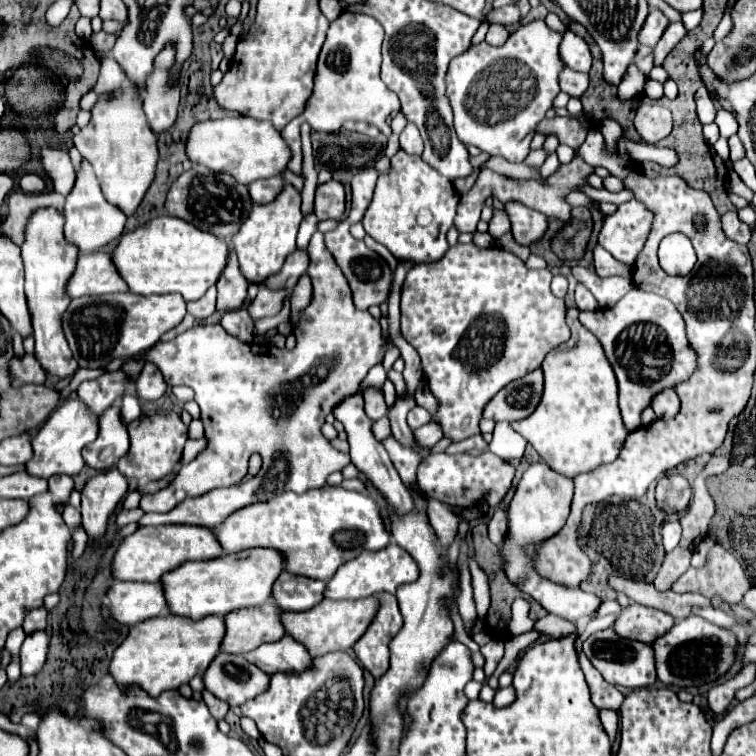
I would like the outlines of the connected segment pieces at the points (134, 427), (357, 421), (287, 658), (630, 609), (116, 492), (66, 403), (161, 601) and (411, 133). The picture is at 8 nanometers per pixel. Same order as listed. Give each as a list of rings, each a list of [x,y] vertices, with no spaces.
[[[161,413],[143,415],[143,417],[131,421],[127,425],[127,431],[129,431],[131,447],[129,447],[127,455],[121,457],[117,463],[117,469],[121,473],[125,473],[127,479],[141,479],[141,477],[163,479],[173,473],[175,465],[183,457],[183,447],[189,437],[187,435],[189,427],[181,421],[179,415],[161,415]]]
[[[355,393],[349,395],[341,401],[341,405],[337,405],[333,409],[333,415],[337,421],[343,423],[345,433],[347,433],[347,441],[351,447],[351,461],[353,465],[383,493],[387,495],[387,501],[397,509],[397,513],[405,513],[405,509],[413,507],[413,501],[409,501],[409,493],[405,489],[405,485],[401,485],[401,479],[397,477],[397,471],[393,467],[393,463],[389,461],[389,455],[385,453],[385,447],[375,439],[373,435],[373,421],[367,417],[365,409],[363,409],[363,395]]]
[[[289,635],[281,637],[273,643],[263,643],[257,649],[245,653],[245,659],[253,665],[257,665],[267,675],[279,673],[279,671],[301,671],[307,669],[311,655],[305,653],[305,647],[297,641],[293,641]]]
[[[637,603],[623,607],[613,623],[613,629],[619,633],[619,637],[643,643],[653,643],[661,633],[669,631],[671,627],[673,617]]]
[[[115,467],[101,471],[85,481],[81,491],[81,515],[89,537],[99,537],[105,533],[107,519],[123,501],[125,493],[127,479]]]
[[[79,397],[75,399],[63,399],[61,405],[51,413],[51,417],[45,421],[45,425],[39,429],[39,433],[33,437],[33,459],[27,463],[27,473],[39,475],[39,477],[51,477],[55,473],[65,475],[77,475],[81,467],[85,465],[81,457],[81,449],[95,441],[99,435],[99,415],[93,413]]]
[[[115,581],[109,591],[111,619],[121,625],[135,625],[167,611],[161,583],[121,583]]]
[[[407,123],[407,125],[405,125],[405,129],[403,129],[401,135],[399,135],[399,141],[401,141],[401,149],[403,149],[403,151],[413,153],[413,155],[422,154],[424,142],[420,132],[417,131],[417,127],[415,127],[413,123]]]

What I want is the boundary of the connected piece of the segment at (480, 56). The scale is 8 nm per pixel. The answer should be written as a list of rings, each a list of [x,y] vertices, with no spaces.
[[[533,21],[513,31],[501,47],[483,41],[453,59],[447,77],[447,95],[461,143],[475,145],[491,155],[501,155],[511,163],[521,163],[527,157],[535,127],[559,93],[557,75],[563,61],[557,47],[561,37],[547,23]]]

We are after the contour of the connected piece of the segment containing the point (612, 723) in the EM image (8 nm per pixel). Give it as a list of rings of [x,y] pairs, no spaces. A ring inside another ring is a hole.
[[[601,709],[601,711],[599,711],[599,717],[601,717],[601,723],[603,723],[607,735],[609,735],[611,741],[613,741],[613,739],[615,739],[615,733],[617,733],[617,721],[619,721],[617,711],[613,711],[613,709]]]

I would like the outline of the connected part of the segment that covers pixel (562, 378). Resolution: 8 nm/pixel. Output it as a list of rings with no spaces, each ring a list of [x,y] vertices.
[[[567,309],[571,339],[547,353],[541,365],[545,375],[541,403],[527,419],[511,423],[511,427],[539,453],[541,463],[549,465],[563,477],[577,477],[597,469],[601,463],[611,463],[619,455],[627,437],[617,405],[615,373],[597,337],[583,329],[577,317],[577,309]]]

